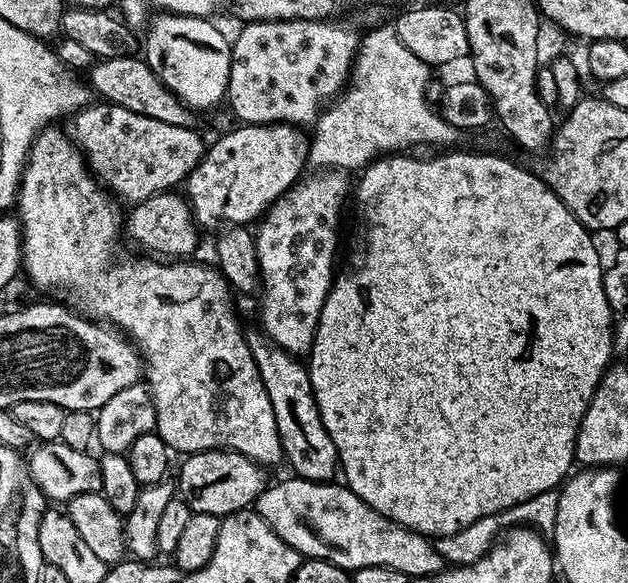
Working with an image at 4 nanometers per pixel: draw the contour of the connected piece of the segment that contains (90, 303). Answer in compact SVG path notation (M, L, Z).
M54 124L46 126L45 129L38 133L38 135L36 136L36 140L33 144L31 144L30 155L28 156L28 160L26 161L26 167L24 168L24 176L22 177L22 183L20 184L20 192L18 193L16 217L18 220L18 225L22 228L22 270L24 271L24 274L27 274L27 276L30 277L31 280L34 281L40 289L55 290L55 292L59 294L59 296L57 295L57 297L61 299L63 303L68 304L70 309L73 310L74 313L80 314L82 315L82 317L89 318L95 322L109 324L111 327L117 328L119 331L121 331L121 333L125 334L126 337L134 343L135 348L137 348L139 354L142 355L142 361L144 363L145 385L148 387L150 395L152 396L152 400L156 404L156 433L158 433L162 437L162 439L164 440L164 444L171 451L177 452L177 450L179 450L179 455L185 456L187 454L198 454L201 450L235 450L236 452L240 452L243 456L245 456L245 458L250 458L254 462L257 462L258 465L263 468L271 468L270 466L276 465L278 461L281 463L283 461L284 455L282 452L282 445L280 444L280 436L278 435L278 429L276 428L276 416L272 412L272 400L268 400L268 392L264 392L264 380L260 380L260 372L256 368L256 360L252 360L252 352L250 351L250 349L248 348L248 344L246 343L247 331L245 329L242 330L241 324L238 323L238 314L236 311L234 311L233 300L230 299L230 294L232 295L232 287L230 283L227 282L226 278L223 276L222 271L215 268L213 265L210 265L211 267L201 266L201 264L198 262L190 262L194 260L174 260L167 264L165 261L155 260L153 257L150 256L142 256L146 258L122 258L114 266L114 257L116 257L118 254L118 237L123 237L124 234L123 211L118 211L119 203L115 201L110 191L107 190L106 187L103 186L102 183L94 177L90 167L86 164L85 154L83 154L82 151L78 149L78 145L74 143L73 138L70 137L69 133L67 133L65 129L57 130L56 127L57 125Z

